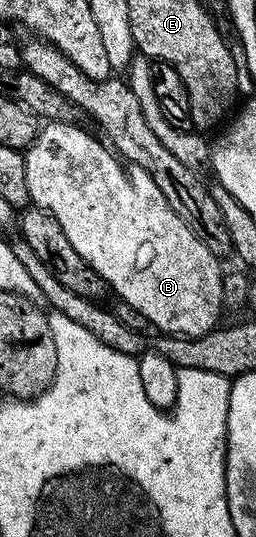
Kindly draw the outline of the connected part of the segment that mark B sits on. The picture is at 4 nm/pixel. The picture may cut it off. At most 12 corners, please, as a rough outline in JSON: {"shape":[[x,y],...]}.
{"shape":[[47,122],[32,203],[156,331],[199,338],[224,267],[153,176]]}

